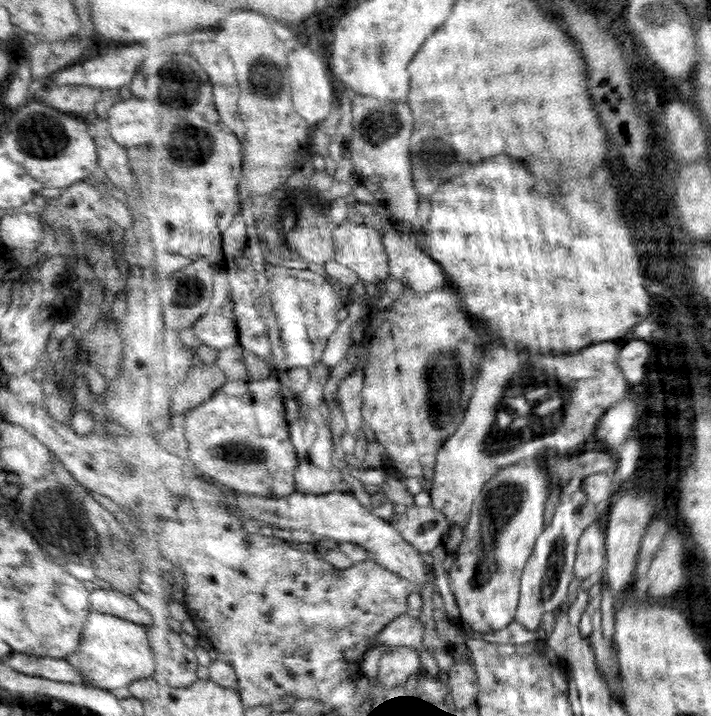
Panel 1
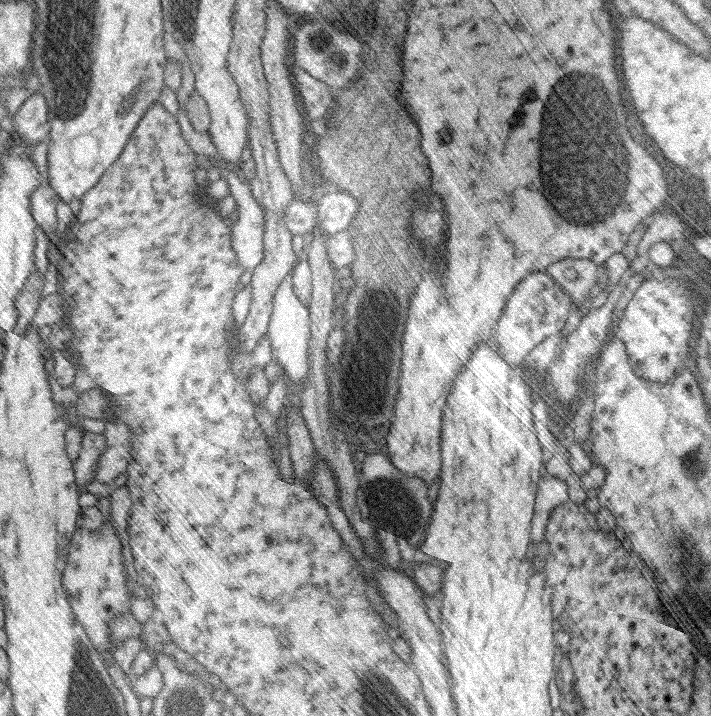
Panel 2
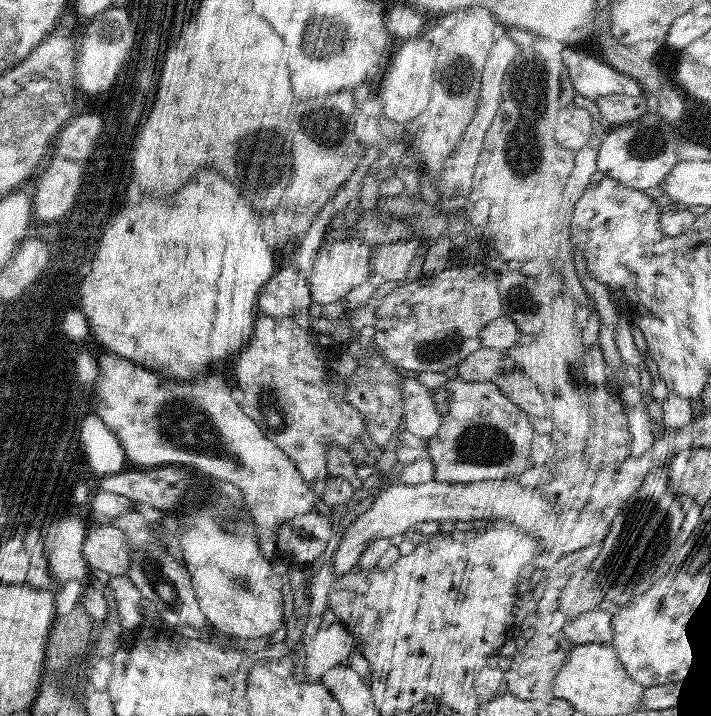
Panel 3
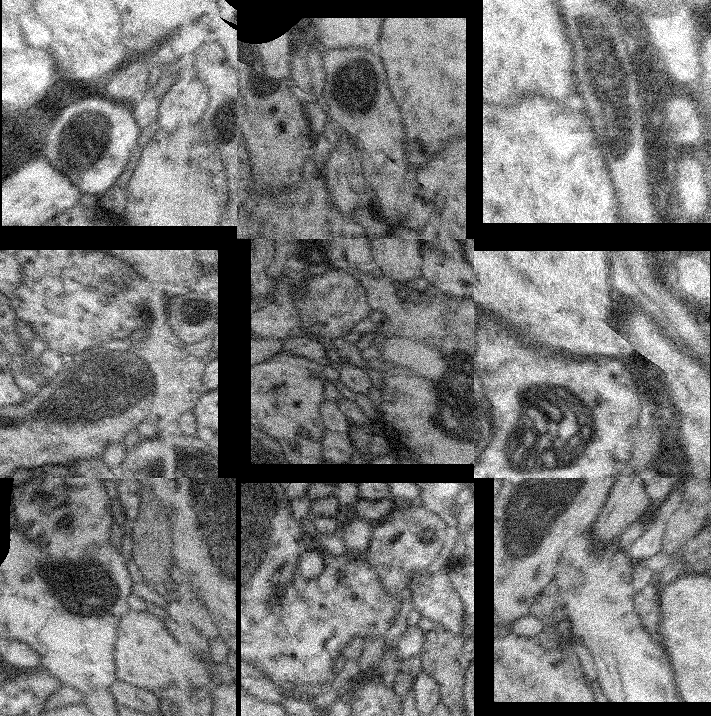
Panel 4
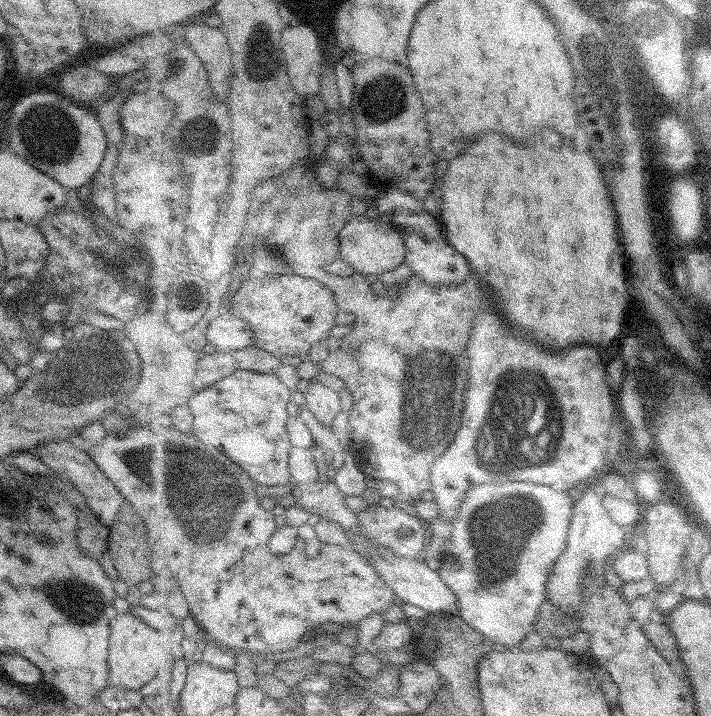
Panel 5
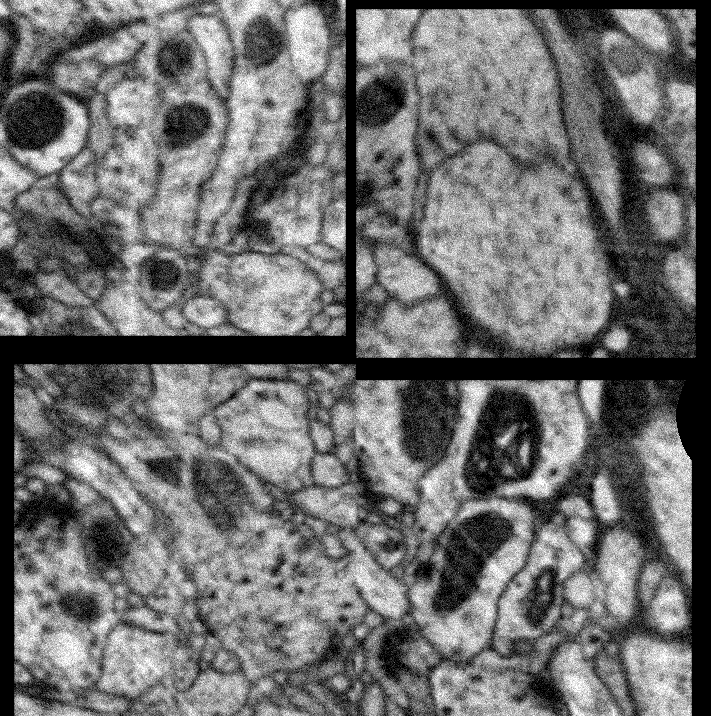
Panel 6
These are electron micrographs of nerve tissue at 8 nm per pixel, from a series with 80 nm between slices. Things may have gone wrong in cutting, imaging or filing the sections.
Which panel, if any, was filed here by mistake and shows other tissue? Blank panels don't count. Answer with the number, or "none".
2

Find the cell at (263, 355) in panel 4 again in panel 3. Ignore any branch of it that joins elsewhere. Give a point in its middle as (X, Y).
(513, 387)

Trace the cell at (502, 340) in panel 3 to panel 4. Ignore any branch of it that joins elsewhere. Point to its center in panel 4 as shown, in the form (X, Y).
(279, 320)

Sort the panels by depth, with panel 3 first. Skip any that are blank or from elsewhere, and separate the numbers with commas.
3, 1, 6, 5, 4

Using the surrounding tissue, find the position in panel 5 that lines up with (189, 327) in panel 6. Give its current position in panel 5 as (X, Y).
(205, 349)

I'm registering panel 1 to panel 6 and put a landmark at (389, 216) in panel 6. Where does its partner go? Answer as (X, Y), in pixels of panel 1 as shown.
(398, 216)

